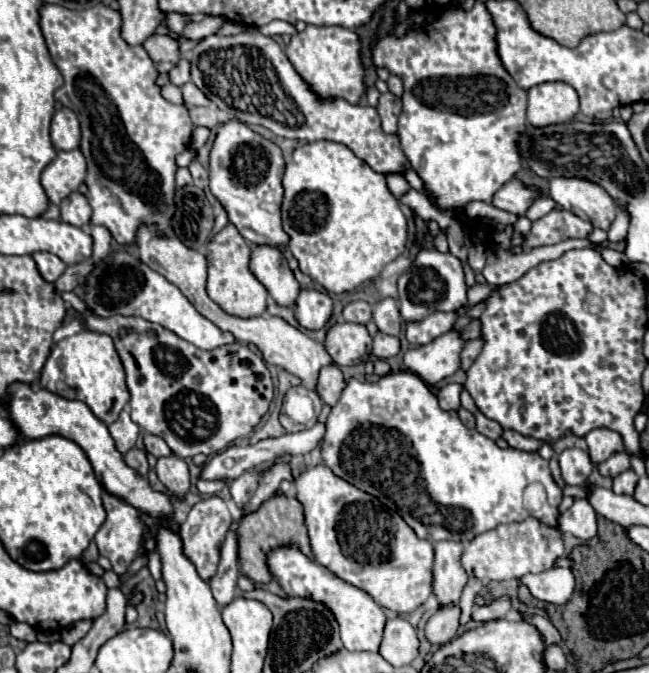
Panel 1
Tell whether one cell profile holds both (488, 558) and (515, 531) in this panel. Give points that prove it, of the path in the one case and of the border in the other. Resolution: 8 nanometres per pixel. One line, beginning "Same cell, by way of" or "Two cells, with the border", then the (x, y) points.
Same cell, by way of (503, 551)

